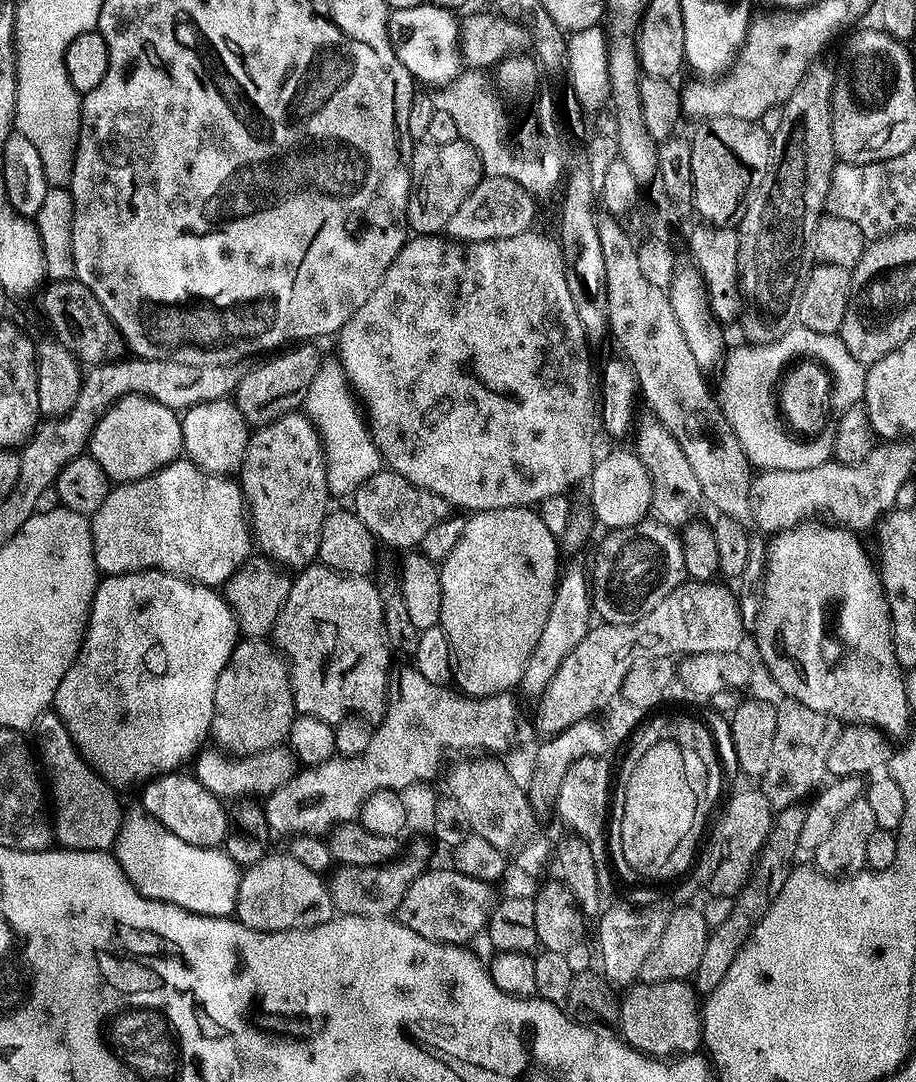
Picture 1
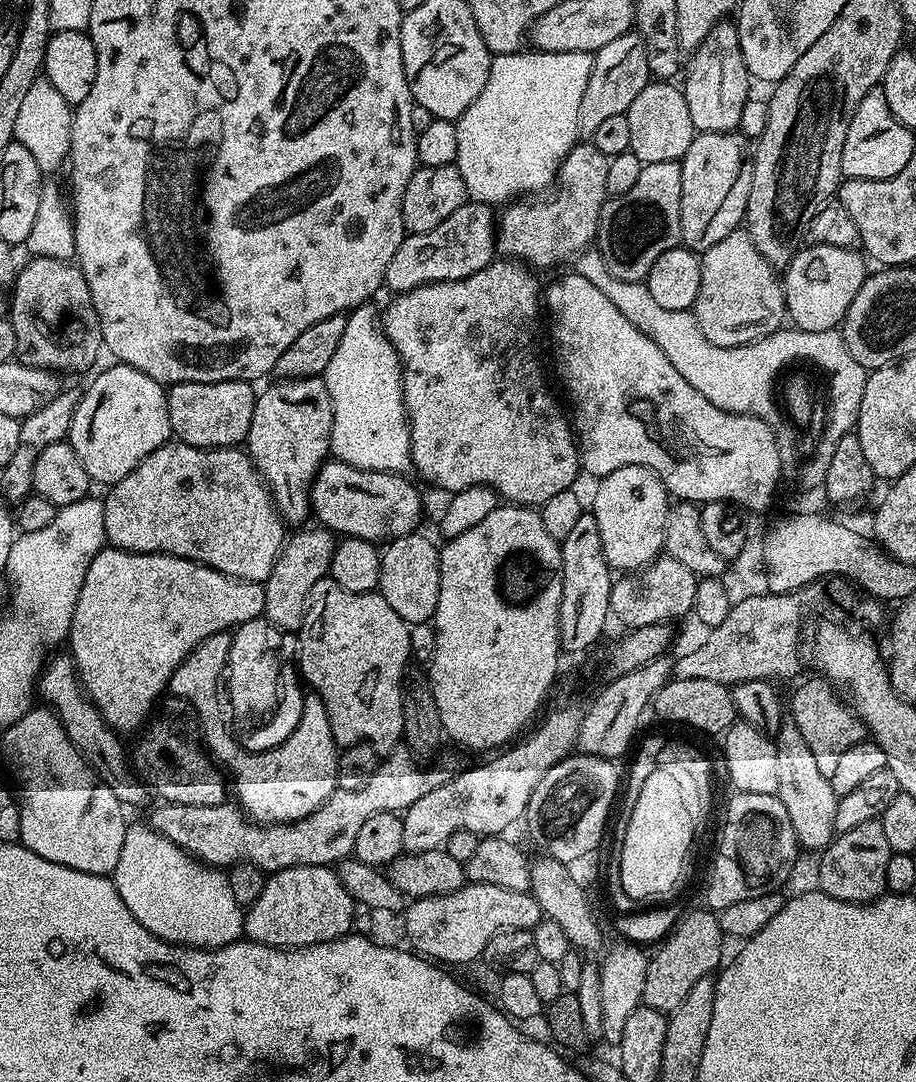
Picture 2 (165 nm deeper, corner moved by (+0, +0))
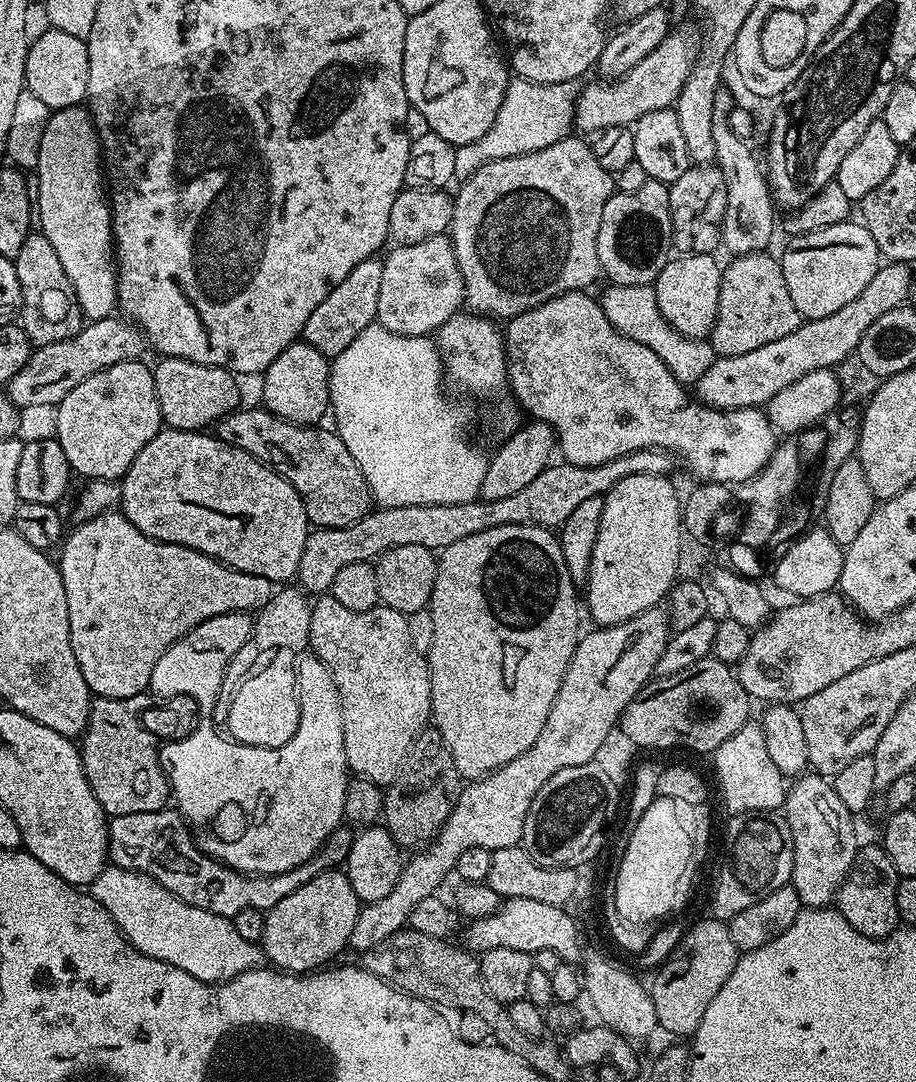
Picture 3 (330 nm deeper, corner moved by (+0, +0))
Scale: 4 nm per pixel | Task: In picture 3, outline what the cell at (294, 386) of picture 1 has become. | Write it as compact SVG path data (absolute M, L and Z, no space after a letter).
M380 258L358 262L358 266L354 266L354 270L350 270L350 274L346 274L346 278L342 278L342 282L338 282L338 286L334 286L326 298L322 298L322 302L318 302L314 314L306 318L303 343L314 346L329 358L342 354L342 350L346 350L346 346L350 346L350 342L354 342L354 338L358 338L358 334L362 334L362 330L376 320L383 265L383 259Z

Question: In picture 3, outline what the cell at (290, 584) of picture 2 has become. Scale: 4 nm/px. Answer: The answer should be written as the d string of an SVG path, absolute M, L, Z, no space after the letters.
M643 448L636 450L634 454L604 462L602 466L556 463L549 463L542 474L534 478L534 482L528 483L523 490L518 490L518 494L513 494L510 498L477 498L450 506L377 507L357 524L345 528L316 528L309 531L306 550L302 550L299 587L309 594L327 593L342 566L350 566L350 562L363 560L375 561L394 546L426 546L433 550L443 550L446 546L454 546L454 542L462 542L462 538L470 538L470 534L482 534L482 530L494 530L494 526L507 524L533 524L549 530L559 529L579 504L595 496L607 496L611 488L622 482L622 478L630 478L634 474L668 476L672 464L674 465L674 457L671 452L663 452L660 448Z

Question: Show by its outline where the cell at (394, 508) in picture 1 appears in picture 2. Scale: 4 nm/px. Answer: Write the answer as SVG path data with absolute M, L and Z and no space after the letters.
M335 458L329 459L316 475L312 484L312 511L313 517L317 516L319 523L333 534L341 537L362 538L373 542L387 542L397 540L403 536L417 531L420 524L420 511L424 504L420 501L420 492L408 481L409 477L394 472L371 472L350 466L346 462Z

